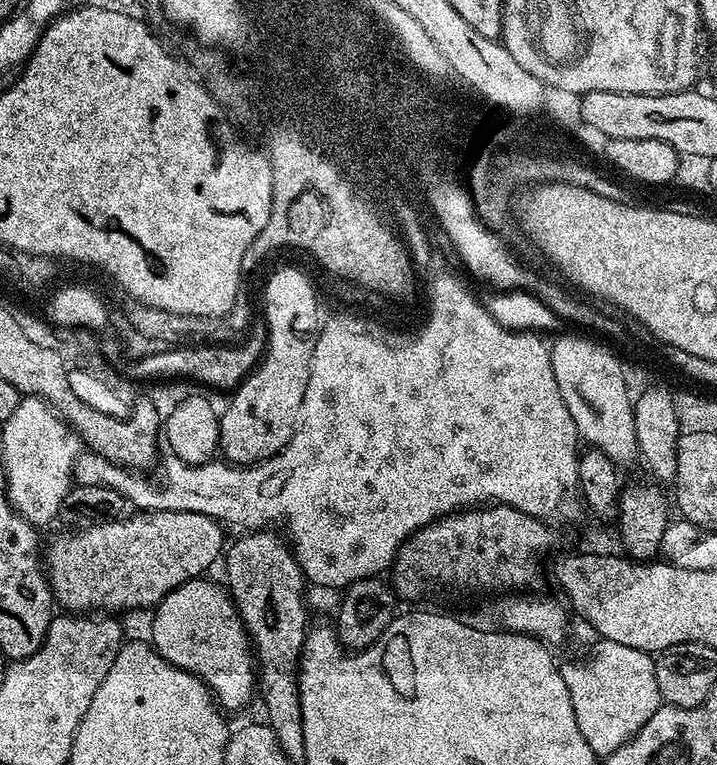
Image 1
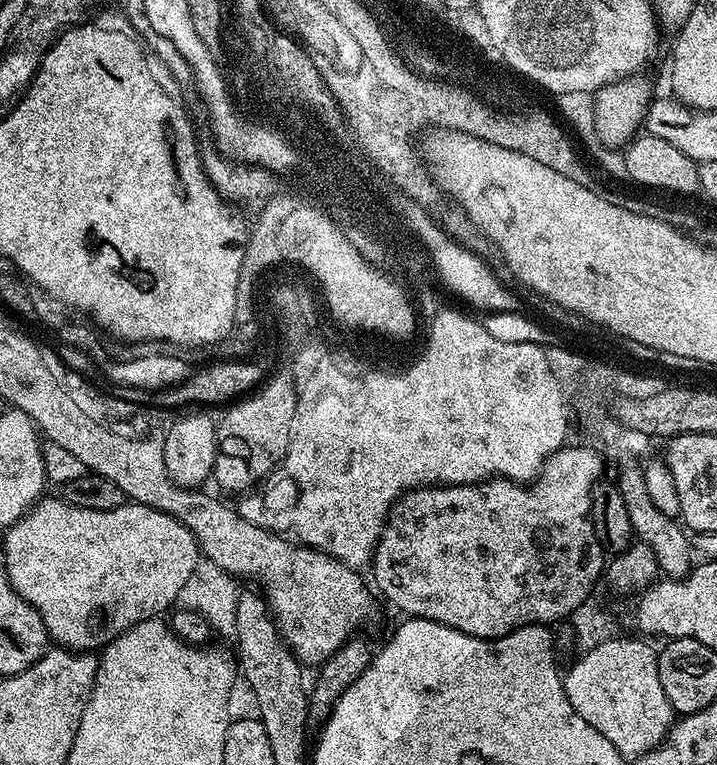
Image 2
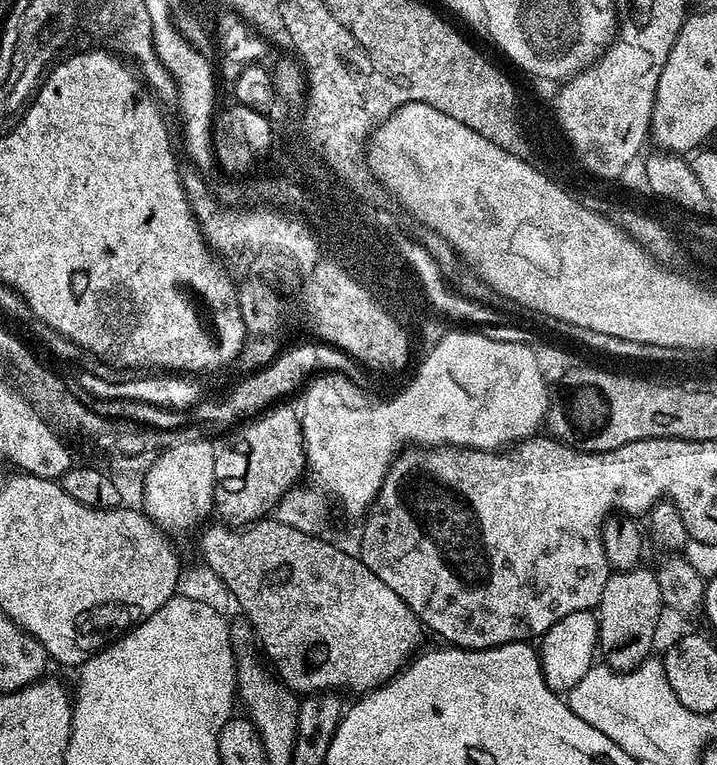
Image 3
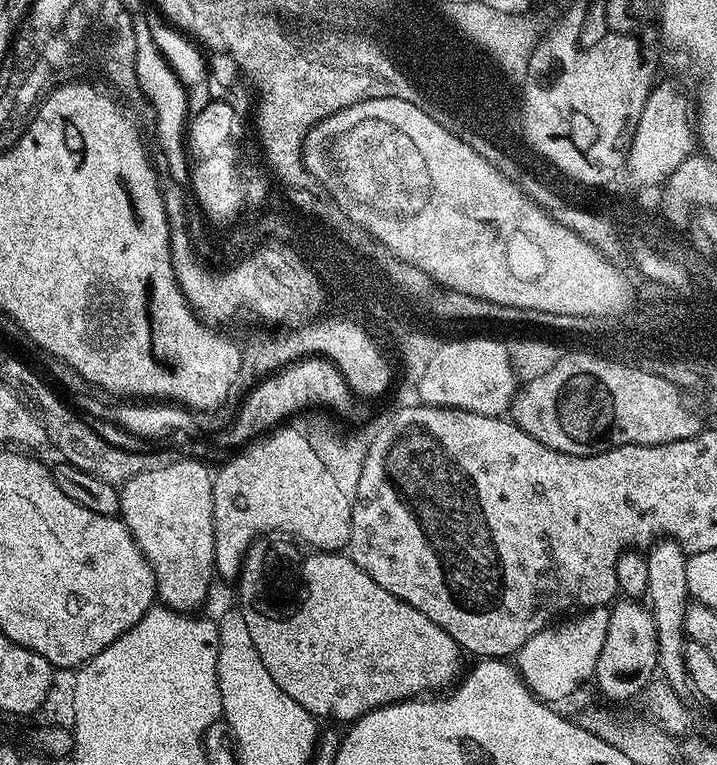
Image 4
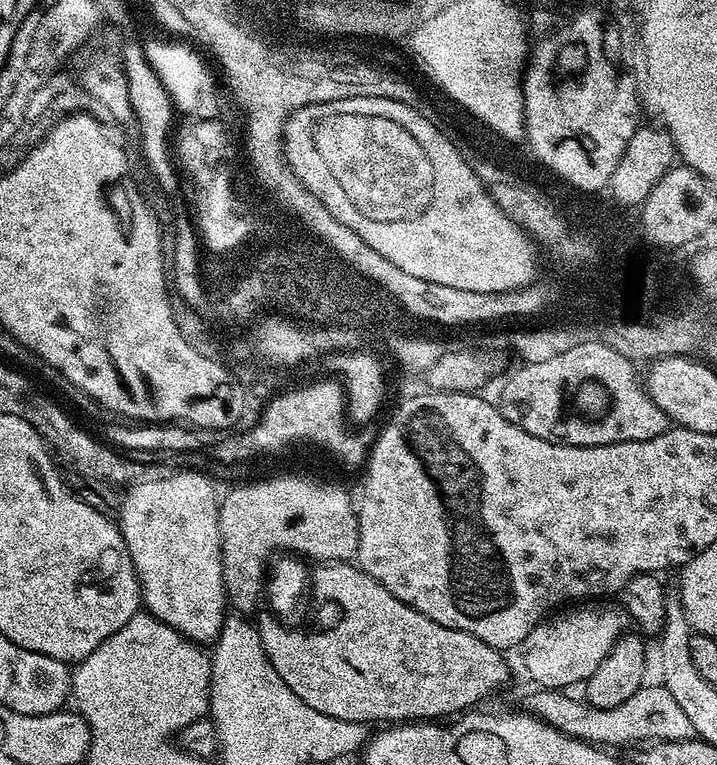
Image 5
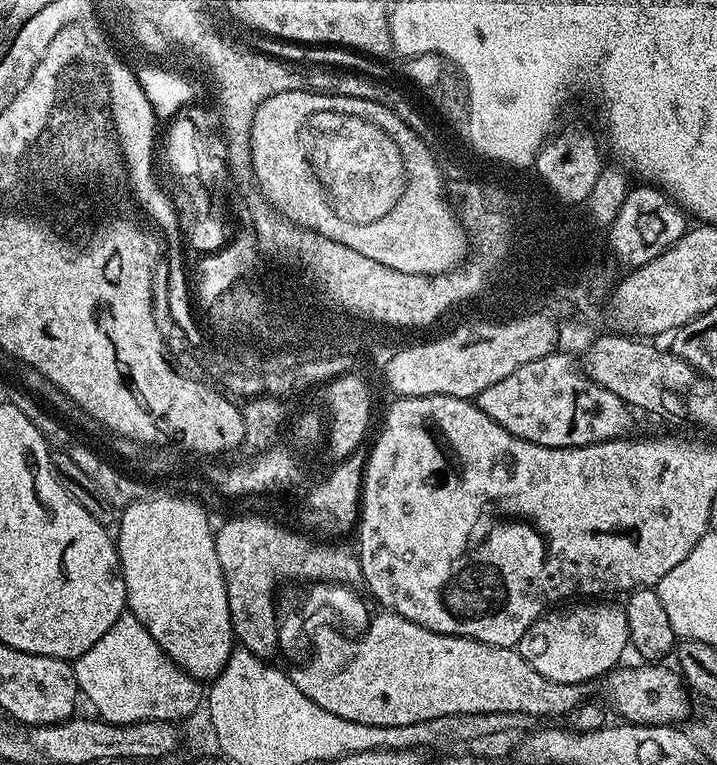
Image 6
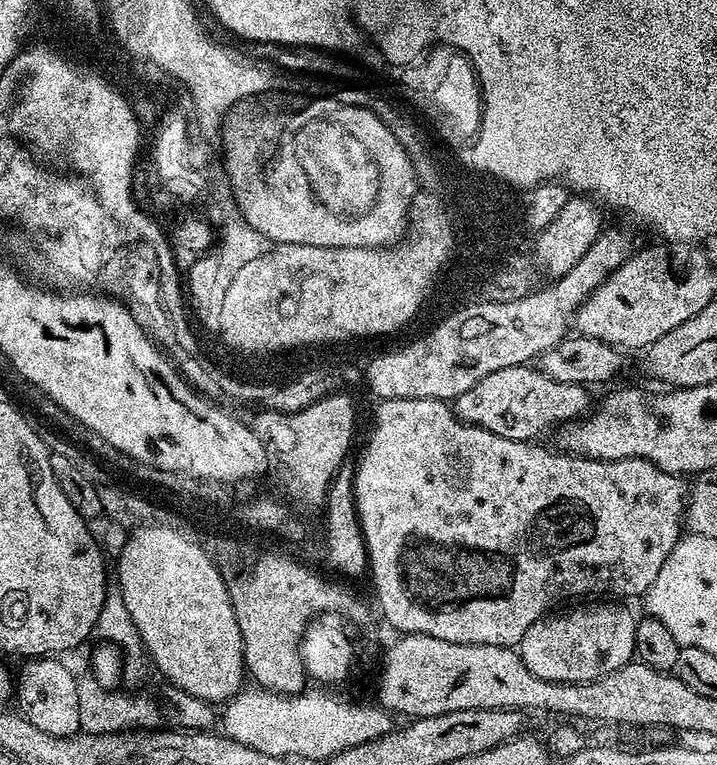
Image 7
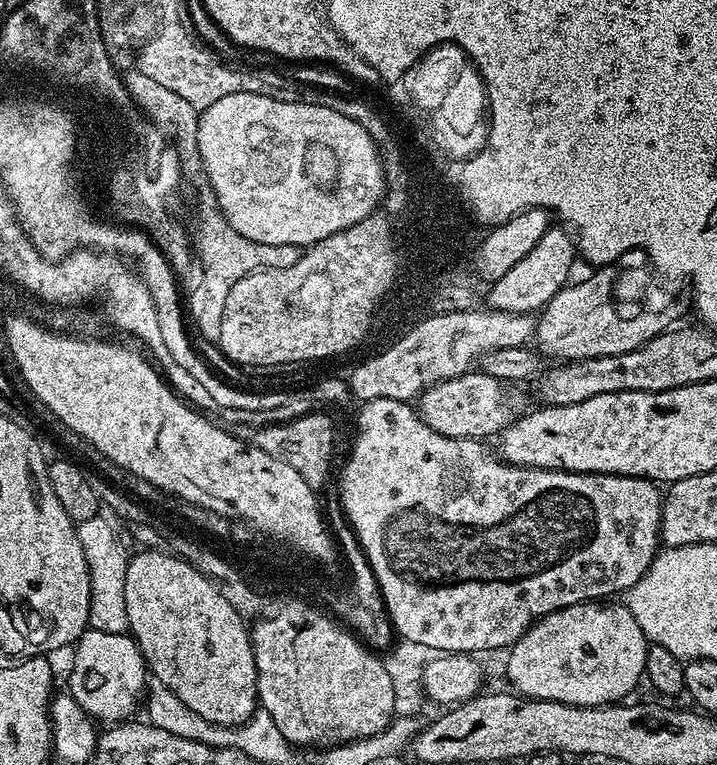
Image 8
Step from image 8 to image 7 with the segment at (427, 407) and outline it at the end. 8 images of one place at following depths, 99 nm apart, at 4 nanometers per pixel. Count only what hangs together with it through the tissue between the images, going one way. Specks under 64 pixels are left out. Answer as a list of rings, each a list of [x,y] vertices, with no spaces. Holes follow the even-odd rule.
[[[519,364],[494,370],[494,374],[474,382],[466,394],[456,397],[454,411],[462,422],[490,430],[498,438],[532,442],[539,432],[551,433],[557,426],[579,421],[590,408],[588,392],[585,385],[554,382],[554,378],[546,378],[535,366]]]

